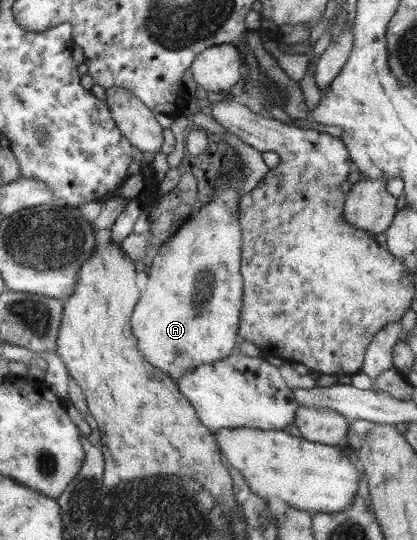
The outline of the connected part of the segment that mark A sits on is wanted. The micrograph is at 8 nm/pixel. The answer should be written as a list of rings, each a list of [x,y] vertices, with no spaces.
[[[238,159],[227,187],[223,187],[209,203],[193,211],[191,217],[177,229],[177,233],[163,243],[149,270],[145,291],[131,316],[131,329],[143,359],[155,365],[159,371],[163,369],[163,373],[175,381],[199,365],[213,364],[214,361],[233,355],[236,353],[234,348],[240,342],[238,333],[244,281],[241,275],[243,231],[239,225],[241,195],[238,191],[244,178],[242,169],[242,161]]]

